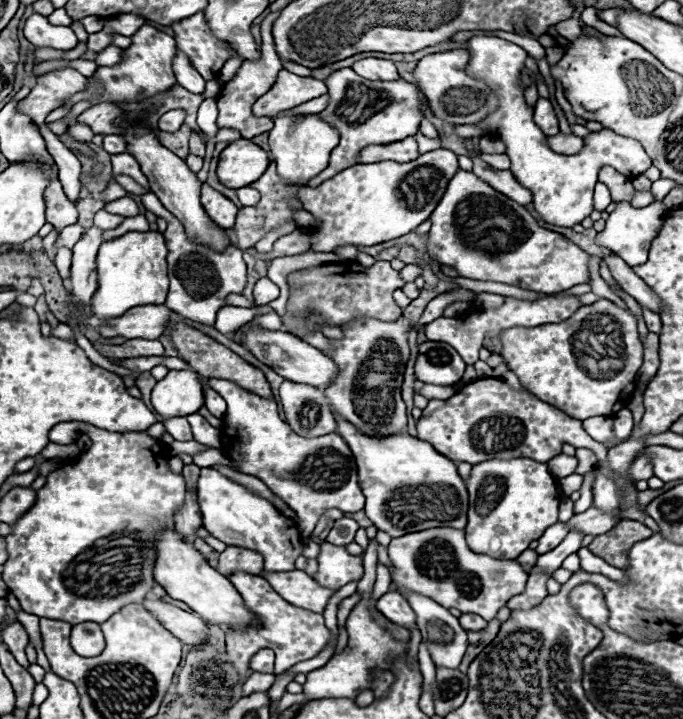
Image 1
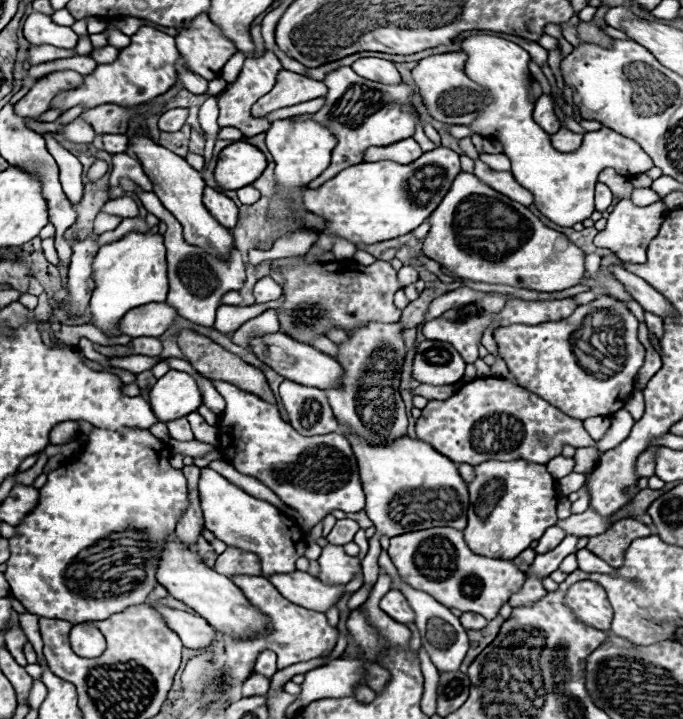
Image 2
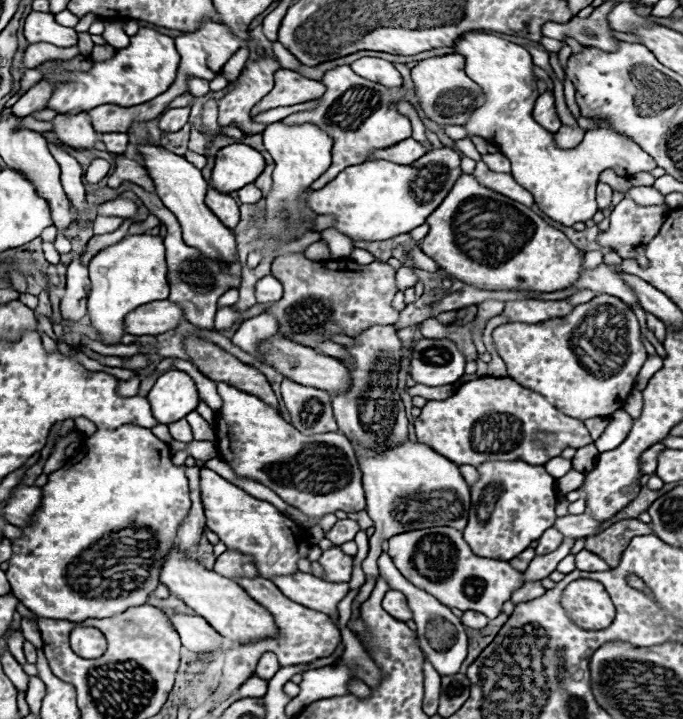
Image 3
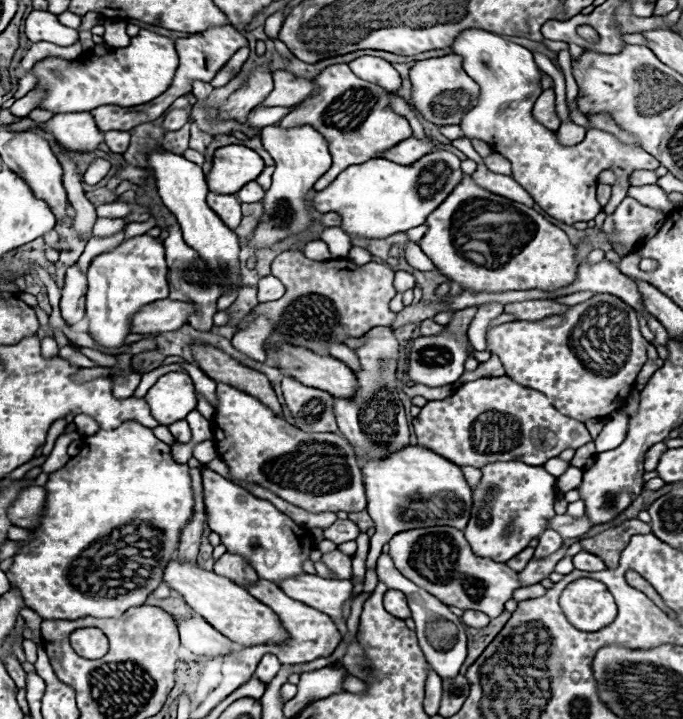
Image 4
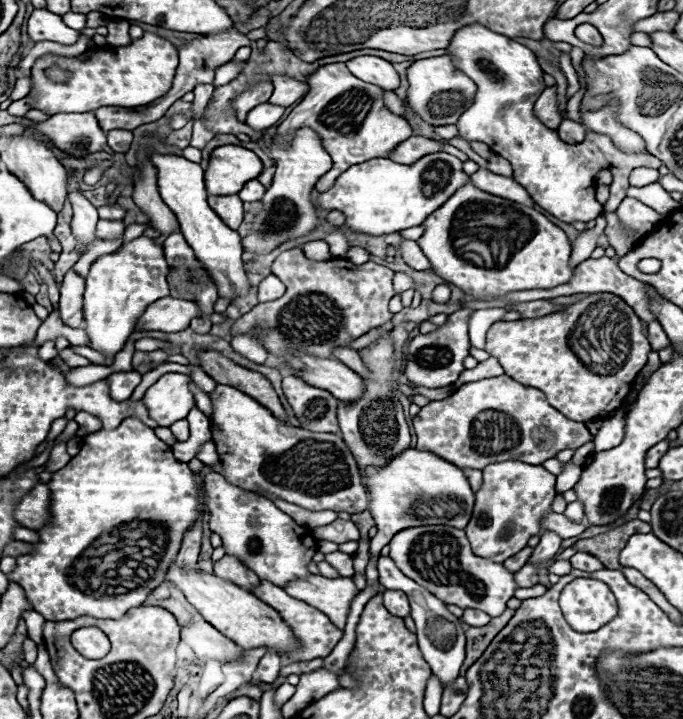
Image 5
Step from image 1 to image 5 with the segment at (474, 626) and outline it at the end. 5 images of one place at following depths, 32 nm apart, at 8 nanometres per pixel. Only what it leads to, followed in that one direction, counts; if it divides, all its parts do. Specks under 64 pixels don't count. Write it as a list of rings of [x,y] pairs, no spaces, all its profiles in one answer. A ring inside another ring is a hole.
[[[472,608],[464,610],[464,616],[462,616],[462,620],[464,620],[466,624],[470,624],[470,626],[486,626],[486,624],[490,622],[488,614],[484,614],[482,610],[472,610]]]

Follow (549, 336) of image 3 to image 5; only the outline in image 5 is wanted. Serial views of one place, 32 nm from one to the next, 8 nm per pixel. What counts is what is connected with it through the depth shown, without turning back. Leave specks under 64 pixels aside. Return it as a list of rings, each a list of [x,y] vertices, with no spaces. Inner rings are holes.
[[[588,294],[544,318],[494,322],[484,350],[498,358],[506,374],[520,384],[540,388],[546,400],[574,422],[588,422],[620,408],[632,382],[644,368],[650,344],[636,312],[616,294]]]

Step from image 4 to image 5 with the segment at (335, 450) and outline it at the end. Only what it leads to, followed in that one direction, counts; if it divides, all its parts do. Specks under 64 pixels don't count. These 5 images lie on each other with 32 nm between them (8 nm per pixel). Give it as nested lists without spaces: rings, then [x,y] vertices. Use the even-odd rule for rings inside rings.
[[[218,384],[210,394],[214,444],[222,462],[222,476],[248,492],[264,492],[272,498],[306,510],[334,510],[358,514],[368,508],[356,460],[338,434],[320,434],[290,426],[274,418],[264,406],[236,388]]]

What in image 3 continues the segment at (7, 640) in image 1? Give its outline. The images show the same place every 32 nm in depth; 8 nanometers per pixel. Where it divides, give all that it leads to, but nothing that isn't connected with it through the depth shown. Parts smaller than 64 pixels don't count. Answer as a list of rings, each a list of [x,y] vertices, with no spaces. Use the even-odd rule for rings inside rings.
[[[12,632],[8,636],[8,646],[10,646],[10,652],[16,656],[16,660],[20,664],[26,664],[26,658],[24,658],[24,652],[22,652],[22,644],[24,644],[24,636],[20,632]]]

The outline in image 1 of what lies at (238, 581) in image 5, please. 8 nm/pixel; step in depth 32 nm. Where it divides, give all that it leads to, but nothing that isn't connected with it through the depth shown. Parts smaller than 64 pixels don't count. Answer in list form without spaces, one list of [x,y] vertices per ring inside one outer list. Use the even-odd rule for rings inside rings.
[[[228,546],[220,554],[216,570],[220,574],[226,574],[226,576],[234,574],[234,572],[246,572],[246,574],[258,576],[262,572],[262,556],[258,552],[252,552],[252,550]]]

